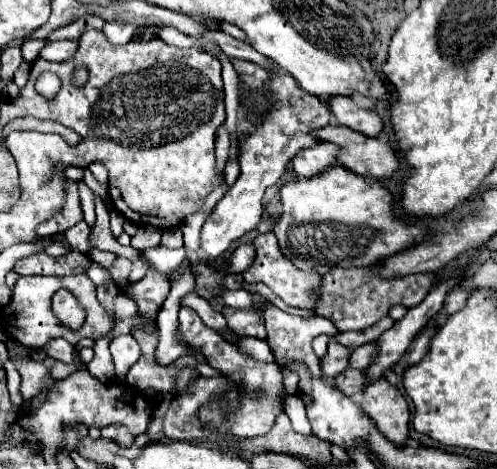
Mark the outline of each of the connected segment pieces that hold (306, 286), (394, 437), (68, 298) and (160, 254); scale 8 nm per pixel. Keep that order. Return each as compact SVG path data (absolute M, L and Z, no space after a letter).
M256 240L256 258L250 268L242 272L242 278L246 282L264 282L276 296L280 296L288 306L292 308L312 308L316 304L316 298L312 296L312 290L320 284L320 274L316 272L302 272L298 270L288 258L282 256L276 240Z
M380 378L364 388L362 410L376 422L378 430L398 446L404 446L408 438L410 410L396 386L386 378Z
M58 290L52 300L52 310L65 326L76 330L84 322L84 308L78 304L70 290Z
M162 244L156 246L156 248L152 248L152 250L142 250L140 254L142 254L142 260L150 262L156 270L160 270L164 274L168 274L176 266L180 266L180 262L186 256L184 248L180 248L180 250L166 250L166 246L162 246Z

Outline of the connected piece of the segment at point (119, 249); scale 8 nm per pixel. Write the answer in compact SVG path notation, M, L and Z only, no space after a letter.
M95 195L95 213L96 224L90 232L90 244L92 248L98 248L102 252L114 252L117 256L123 256L128 259L133 259L139 256L138 251L132 248L132 246L120 245L112 232L110 232L110 216L108 216L108 210L106 210L106 204Z

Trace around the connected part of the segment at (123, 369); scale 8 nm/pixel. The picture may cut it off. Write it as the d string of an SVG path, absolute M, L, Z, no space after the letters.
M116 336L110 340L110 354L114 358L116 376L124 378L130 366L140 358L140 346L132 336Z

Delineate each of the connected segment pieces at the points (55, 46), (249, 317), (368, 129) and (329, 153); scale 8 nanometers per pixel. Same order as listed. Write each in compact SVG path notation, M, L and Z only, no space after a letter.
M58 40L58 42L46 42L46 46L40 50L40 58L52 60L52 62L64 62L74 56L78 42L72 40Z
M224 308L222 310L224 318L228 320L228 328L238 334L238 336L252 336L252 338L266 338L266 328L262 314L248 312L248 310L234 310L234 308Z
M346 96L328 98L328 108L330 108L330 114L336 118L338 126L352 128L366 136L378 136L382 132L382 120L376 116L376 112L356 106Z
M316 144L310 146L306 150L300 150L290 162L292 162L292 170L300 176L300 178L310 178L320 174L322 170L326 170L328 166L336 164L336 156L338 156L340 148L332 146L332 144Z

